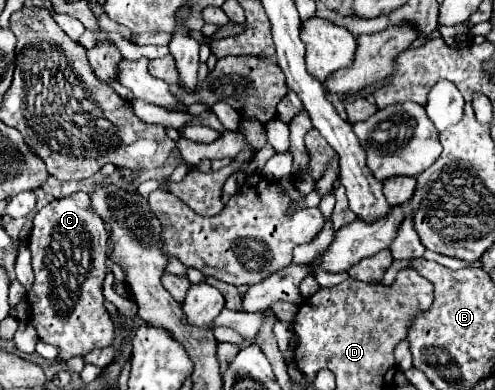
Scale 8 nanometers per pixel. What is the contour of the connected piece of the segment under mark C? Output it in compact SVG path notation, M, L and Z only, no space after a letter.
M79 191L63 199L55 199L53 203L45 205L33 217L33 229L29 237L29 249L33 255L33 271L35 283L27 293L29 301L29 321L37 329L37 335L43 343L51 343L61 349L61 359L65 361L77 355L87 355L93 349L109 347L113 343L115 331L113 321L103 305L103 279L107 273L107 243L109 233L105 229L103 219L91 209L91 199L87 193Z

